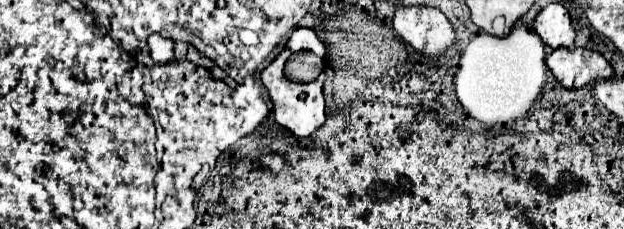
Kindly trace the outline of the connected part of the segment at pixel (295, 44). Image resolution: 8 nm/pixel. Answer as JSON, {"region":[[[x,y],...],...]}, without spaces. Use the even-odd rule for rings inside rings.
{"region":[[[306,27],[296,29],[286,46],[289,49],[291,48],[293,53],[308,49],[308,51],[314,51],[316,55],[320,55],[320,57],[326,55],[326,45],[320,41],[314,30]]]}

